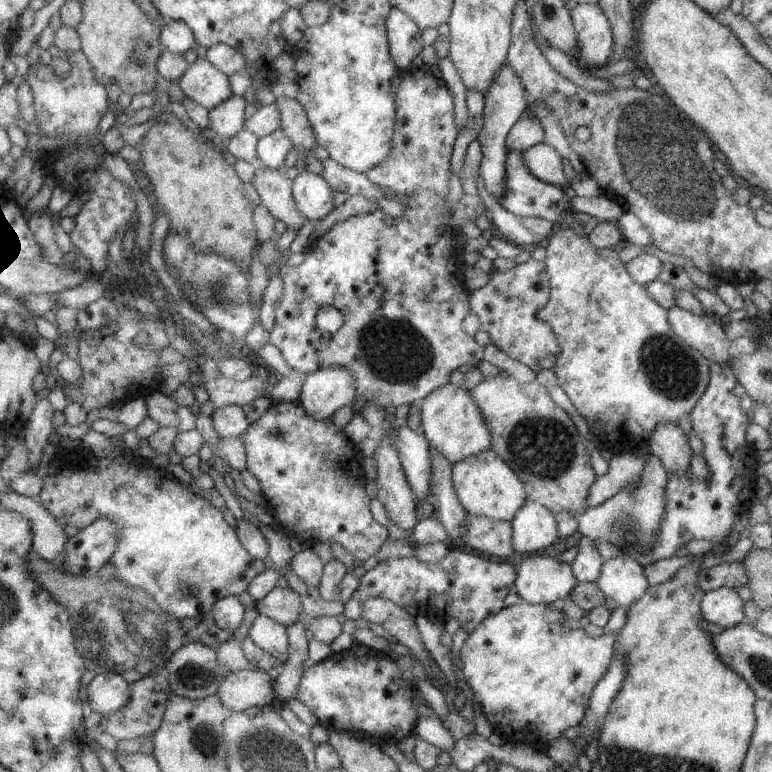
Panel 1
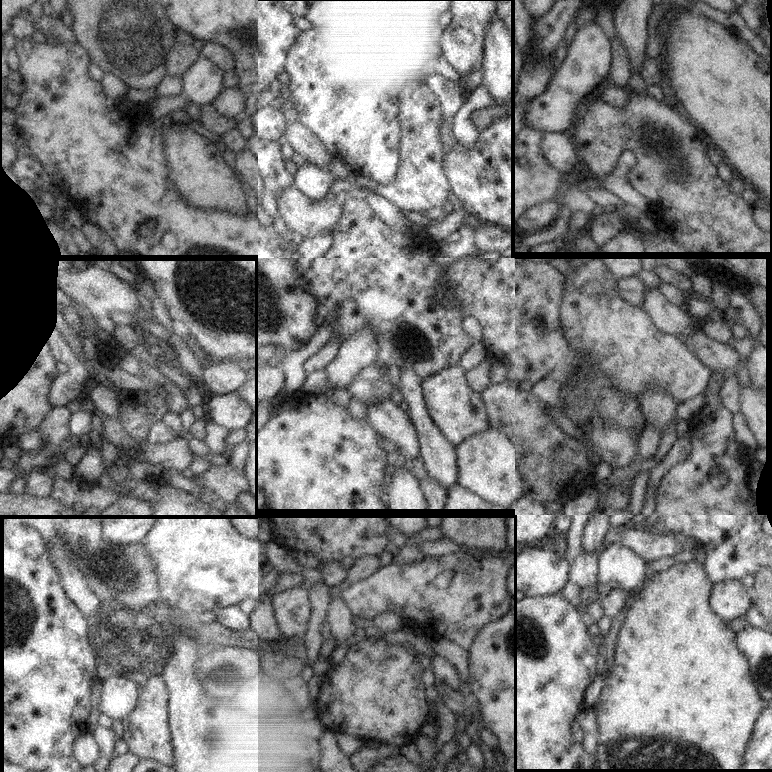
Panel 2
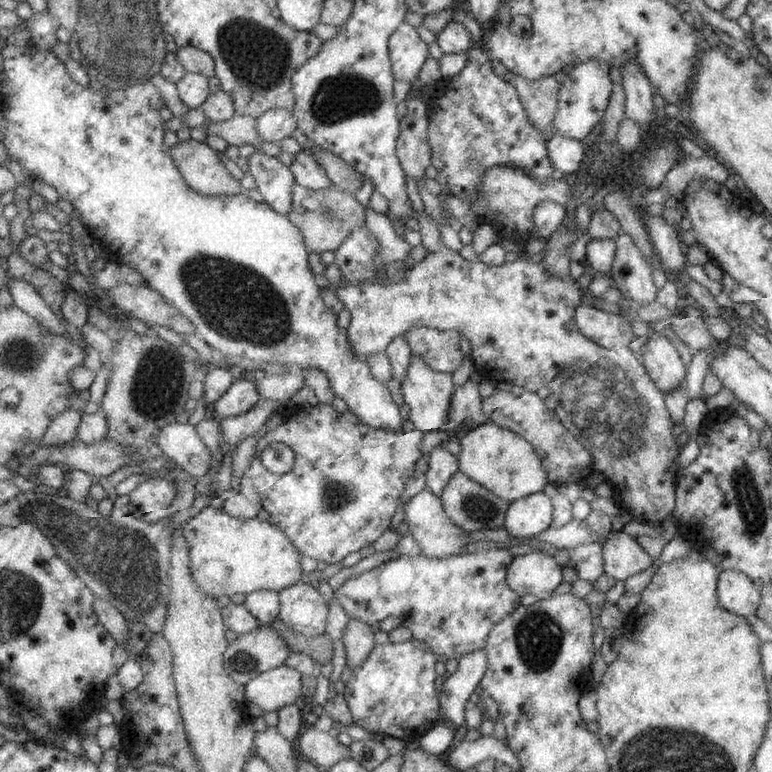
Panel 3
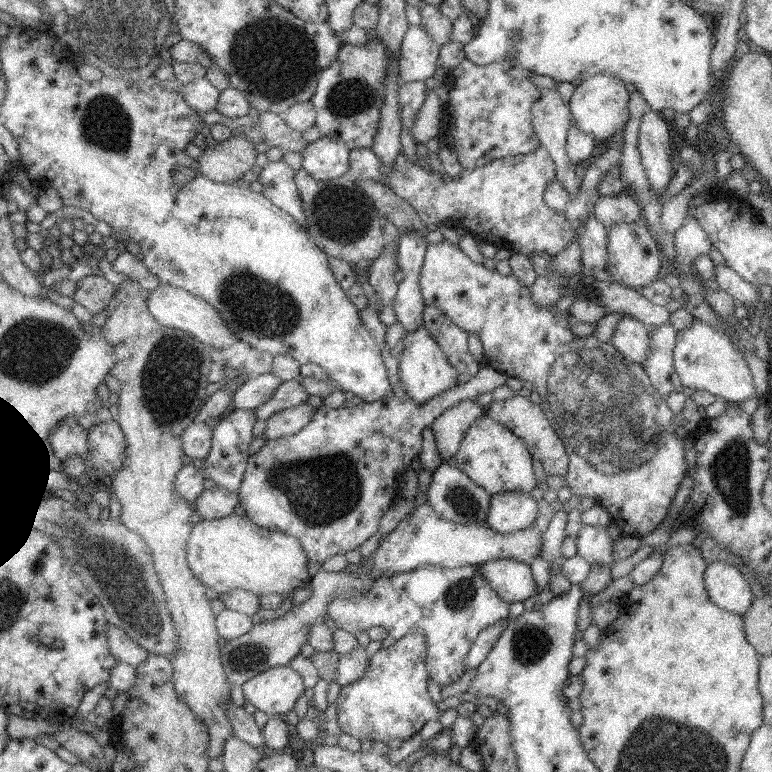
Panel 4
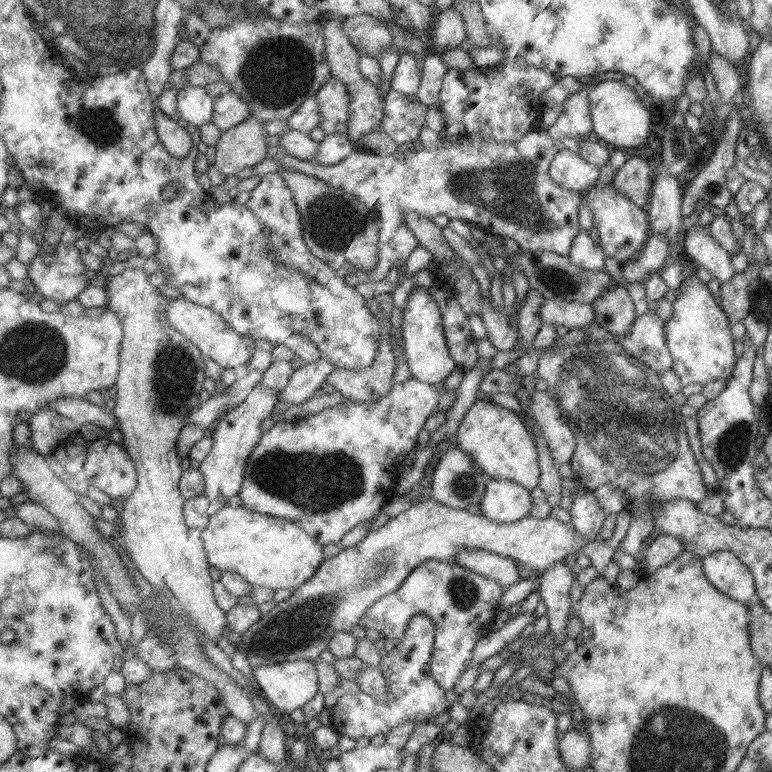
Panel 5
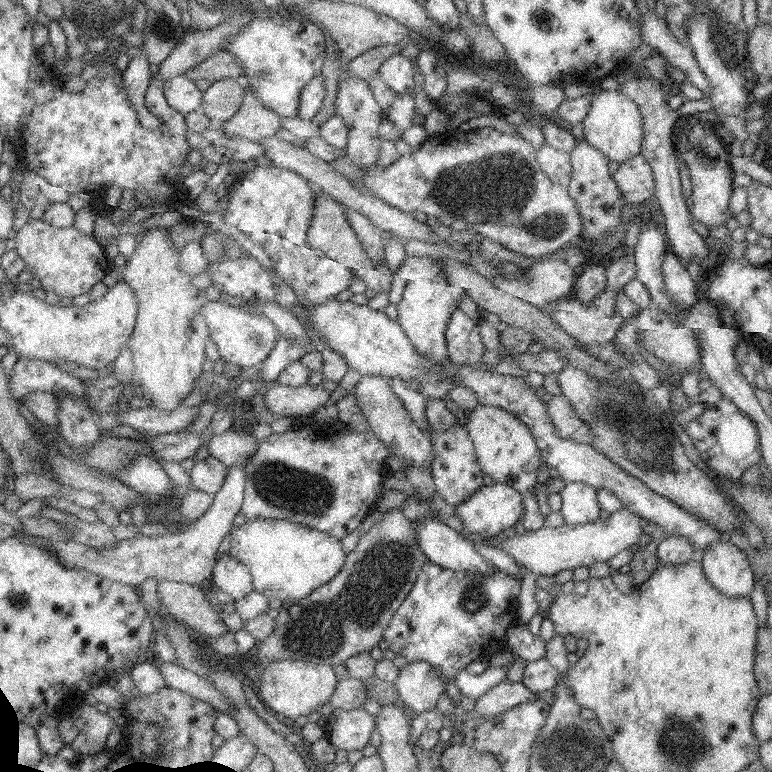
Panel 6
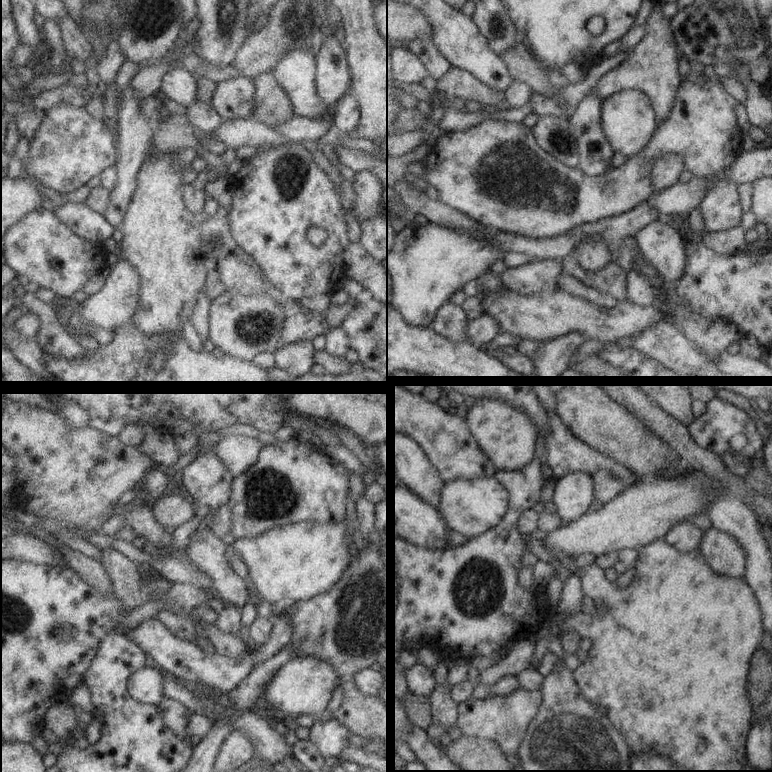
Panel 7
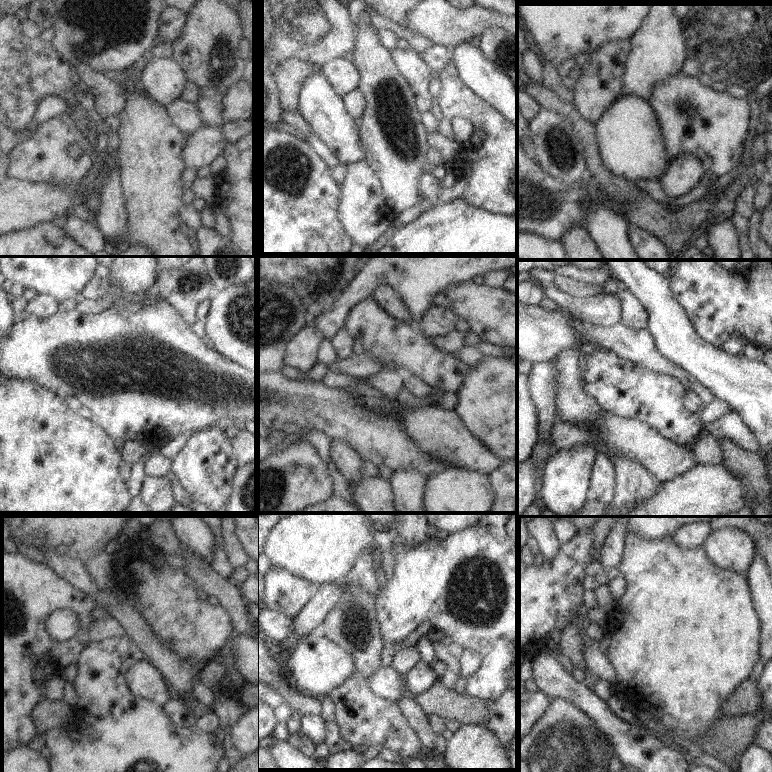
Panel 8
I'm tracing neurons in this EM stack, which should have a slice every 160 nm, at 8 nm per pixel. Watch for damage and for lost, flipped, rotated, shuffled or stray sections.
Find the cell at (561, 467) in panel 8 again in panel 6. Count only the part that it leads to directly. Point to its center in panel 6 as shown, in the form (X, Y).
(578, 501)

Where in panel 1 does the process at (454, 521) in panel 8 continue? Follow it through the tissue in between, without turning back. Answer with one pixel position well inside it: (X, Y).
(534, 527)

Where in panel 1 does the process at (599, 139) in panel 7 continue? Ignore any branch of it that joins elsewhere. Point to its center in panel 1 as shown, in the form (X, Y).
(703, 333)

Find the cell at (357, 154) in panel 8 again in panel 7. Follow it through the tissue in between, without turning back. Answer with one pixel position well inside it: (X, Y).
(298, 73)

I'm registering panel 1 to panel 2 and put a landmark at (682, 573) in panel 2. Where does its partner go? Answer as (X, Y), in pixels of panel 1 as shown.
(680, 577)

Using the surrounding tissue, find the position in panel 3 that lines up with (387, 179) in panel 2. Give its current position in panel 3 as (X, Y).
(383, 180)

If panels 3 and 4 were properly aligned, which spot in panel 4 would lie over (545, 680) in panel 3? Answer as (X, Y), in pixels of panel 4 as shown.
(537, 682)

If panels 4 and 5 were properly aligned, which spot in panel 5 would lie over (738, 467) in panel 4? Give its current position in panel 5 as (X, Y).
(742, 460)

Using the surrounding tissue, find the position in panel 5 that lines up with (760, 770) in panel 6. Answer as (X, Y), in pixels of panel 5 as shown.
(756, 762)

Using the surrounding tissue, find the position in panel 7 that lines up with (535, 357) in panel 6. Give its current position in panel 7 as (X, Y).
(528, 346)

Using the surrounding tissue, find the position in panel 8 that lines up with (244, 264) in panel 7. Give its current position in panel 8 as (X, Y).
(239, 266)

